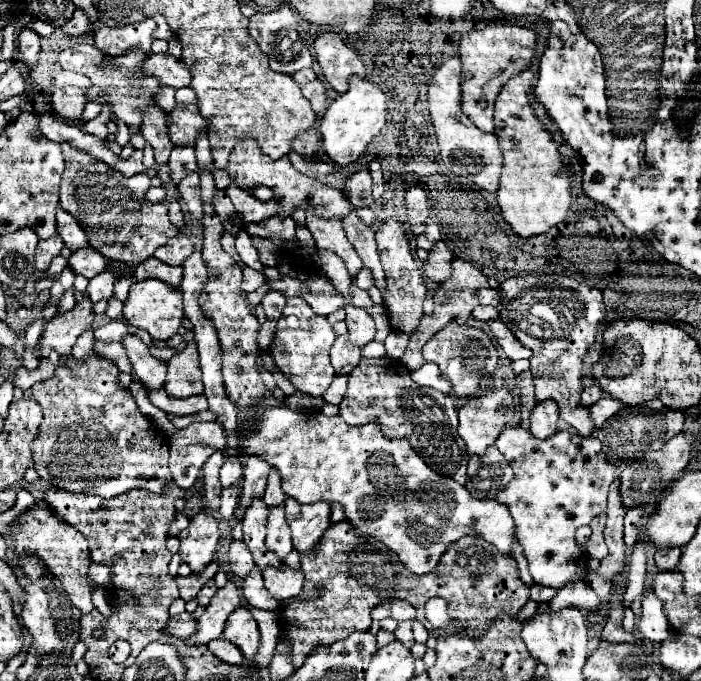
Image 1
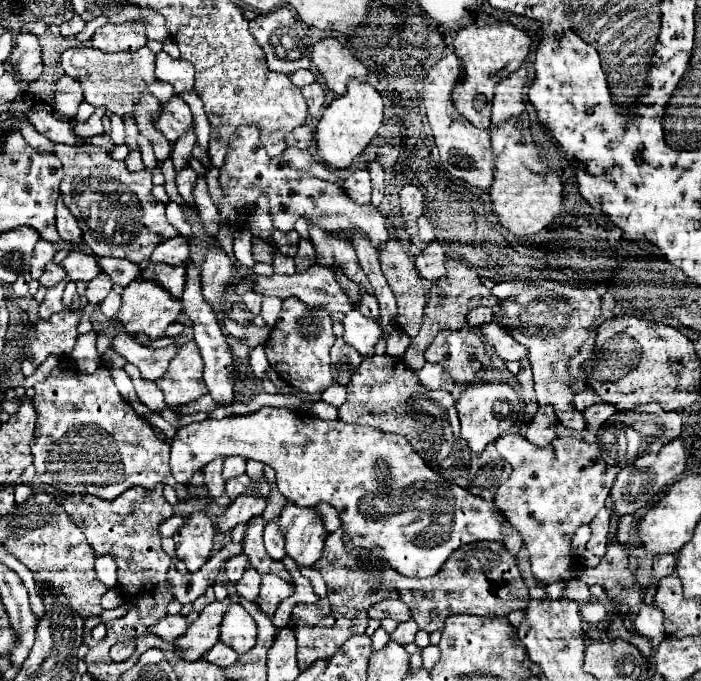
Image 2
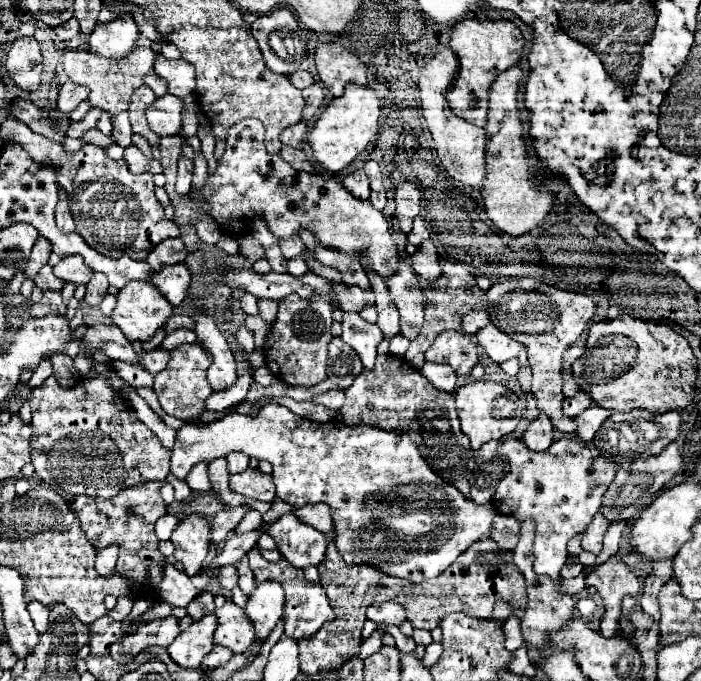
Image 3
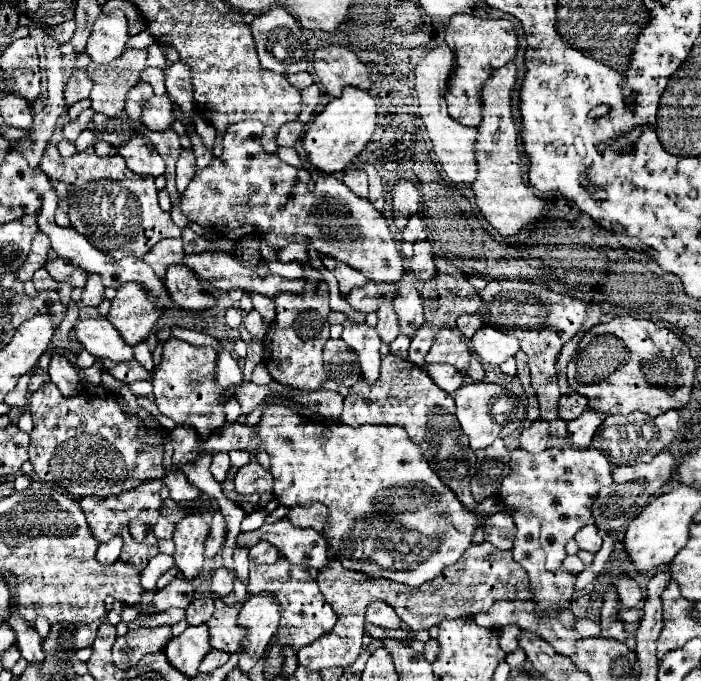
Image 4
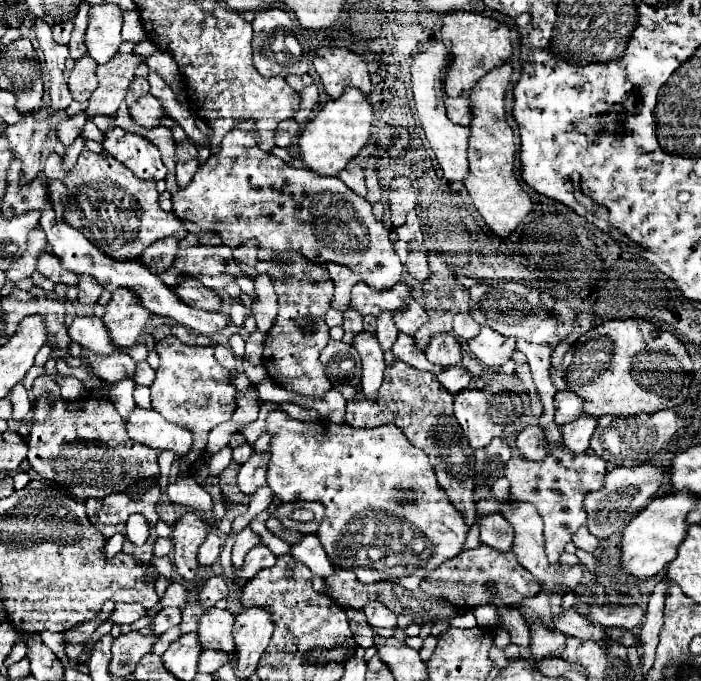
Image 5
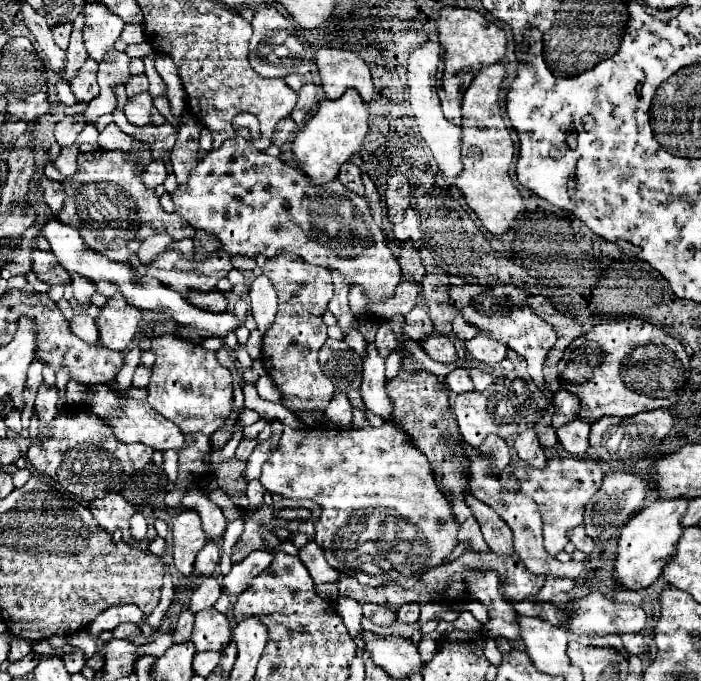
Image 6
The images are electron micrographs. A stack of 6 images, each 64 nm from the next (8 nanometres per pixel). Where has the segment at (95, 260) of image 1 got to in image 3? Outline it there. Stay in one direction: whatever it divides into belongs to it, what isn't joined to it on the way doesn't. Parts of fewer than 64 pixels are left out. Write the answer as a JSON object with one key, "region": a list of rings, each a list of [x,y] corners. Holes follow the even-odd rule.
{"region":[[[68,256],[68,258],[62,258],[54,266],[54,274],[64,282],[72,282],[72,284],[80,286],[80,284],[86,284],[94,272],[90,272],[90,268],[86,268],[86,264],[82,264],[80,256]]]}

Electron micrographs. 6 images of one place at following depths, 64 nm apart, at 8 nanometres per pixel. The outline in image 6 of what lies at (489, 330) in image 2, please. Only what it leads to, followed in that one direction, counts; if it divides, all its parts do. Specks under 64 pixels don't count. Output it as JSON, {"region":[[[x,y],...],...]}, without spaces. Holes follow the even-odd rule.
{"region":[[[478,334],[476,338],[468,340],[464,346],[478,362],[484,362],[484,364],[498,364],[506,358],[506,352],[508,352],[506,344],[500,344],[498,340],[484,334]]]}

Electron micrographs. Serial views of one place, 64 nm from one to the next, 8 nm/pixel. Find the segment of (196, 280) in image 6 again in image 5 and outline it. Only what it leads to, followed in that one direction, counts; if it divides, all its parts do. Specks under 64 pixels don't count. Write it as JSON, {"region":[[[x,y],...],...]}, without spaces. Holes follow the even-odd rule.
{"region":[[[194,246],[194,248],[178,248],[174,262],[160,274],[160,278],[174,290],[178,286],[180,276],[190,276],[202,282],[202,286],[220,290],[226,284],[236,280],[236,262],[232,260],[232,250],[226,246]]]}

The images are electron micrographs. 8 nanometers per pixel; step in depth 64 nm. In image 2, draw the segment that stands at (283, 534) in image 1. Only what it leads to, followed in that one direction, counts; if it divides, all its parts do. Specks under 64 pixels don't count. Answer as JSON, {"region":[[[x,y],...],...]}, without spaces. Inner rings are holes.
{"region":[[[274,518],[272,522],[266,524],[266,528],[264,528],[264,546],[266,546],[266,554],[272,560],[282,560],[286,556],[284,540],[282,540],[282,534],[278,532],[278,518]]]}

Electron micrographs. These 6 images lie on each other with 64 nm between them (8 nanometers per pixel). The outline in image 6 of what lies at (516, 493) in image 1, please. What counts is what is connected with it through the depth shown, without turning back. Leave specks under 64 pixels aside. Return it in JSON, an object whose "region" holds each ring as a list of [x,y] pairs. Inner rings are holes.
{"region":[[[552,458],[546,468],[516,468],[516,478],[520,480],[520,492],[534,498],[542,514],[544,524],[544,548],[550,556],[556,556],[566,546],[566,530],[580,526],[584,518],[584,506],[590,502],[592,494],[600,488],[604,472],[592,458]]]}

